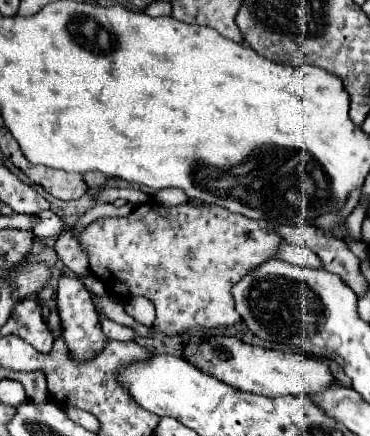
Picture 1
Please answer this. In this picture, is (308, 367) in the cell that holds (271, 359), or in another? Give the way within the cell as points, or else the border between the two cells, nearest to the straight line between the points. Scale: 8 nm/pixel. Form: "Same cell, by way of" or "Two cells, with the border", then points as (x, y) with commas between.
Same cell, by way of (289, 368)

